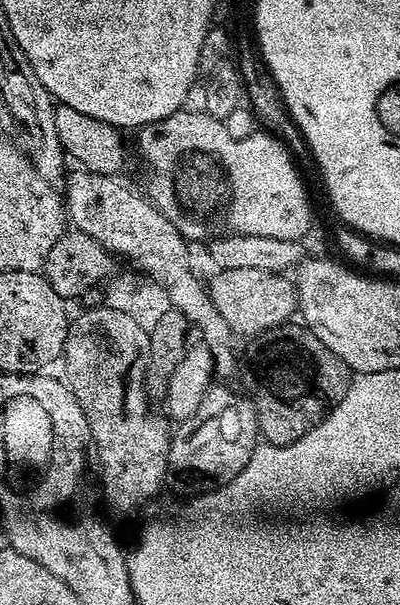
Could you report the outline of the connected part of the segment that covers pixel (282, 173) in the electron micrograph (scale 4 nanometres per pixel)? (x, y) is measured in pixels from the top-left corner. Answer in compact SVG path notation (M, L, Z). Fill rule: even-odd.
M189 108L177 110L162 122L140 127L138 134L141 135L137 138L137 150L149 165L148 197L186 240L209 240L227 234L265 236L292 242L304 239L313 222L309 194L297 175L294 155L280 138L269 132L232 138L222 119L212 118L204 112L192 114Z

